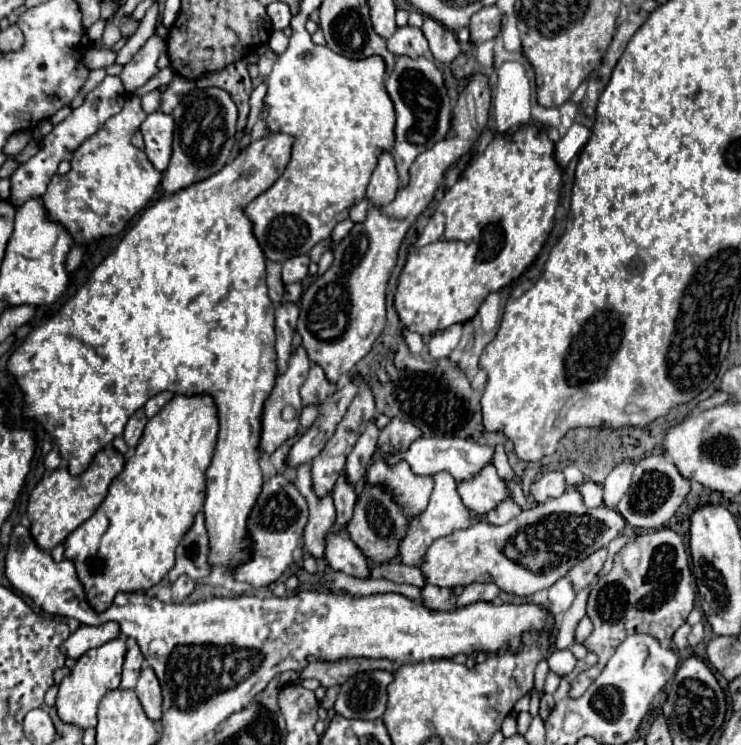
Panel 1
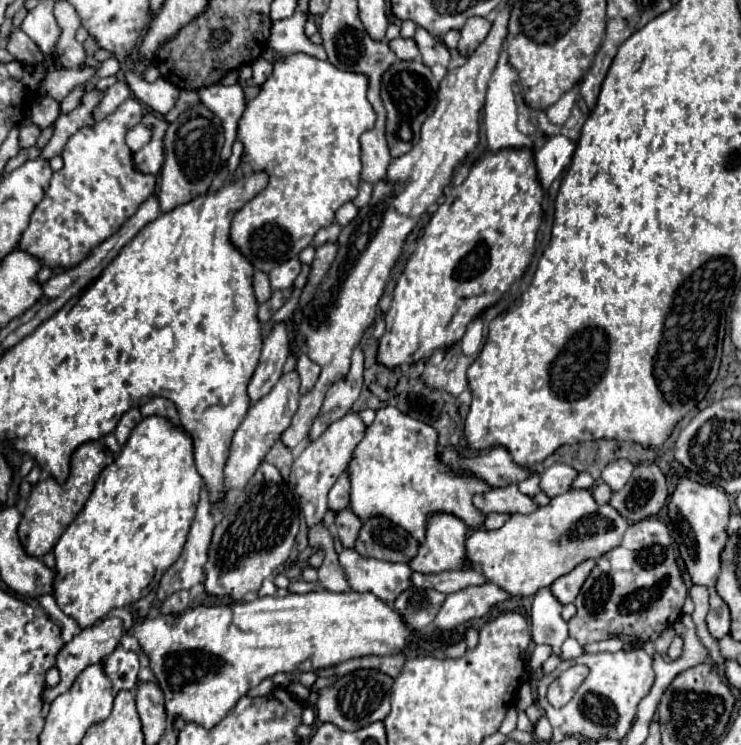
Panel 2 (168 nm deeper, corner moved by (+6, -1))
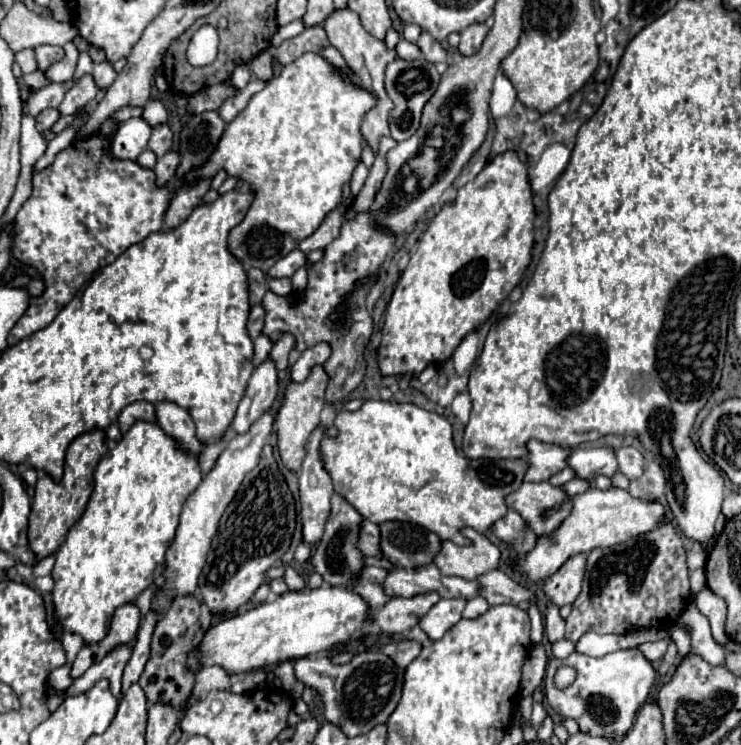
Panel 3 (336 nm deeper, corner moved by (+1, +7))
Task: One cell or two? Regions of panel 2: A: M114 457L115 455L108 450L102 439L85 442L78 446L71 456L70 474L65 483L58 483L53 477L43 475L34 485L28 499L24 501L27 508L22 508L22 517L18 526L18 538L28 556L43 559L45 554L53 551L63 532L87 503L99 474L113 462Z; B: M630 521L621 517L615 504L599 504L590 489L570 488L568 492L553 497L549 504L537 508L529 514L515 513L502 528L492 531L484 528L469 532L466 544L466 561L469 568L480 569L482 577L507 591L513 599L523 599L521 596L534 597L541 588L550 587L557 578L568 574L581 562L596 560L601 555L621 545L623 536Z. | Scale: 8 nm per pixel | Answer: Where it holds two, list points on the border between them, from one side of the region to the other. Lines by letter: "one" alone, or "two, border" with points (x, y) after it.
A: one
B: one

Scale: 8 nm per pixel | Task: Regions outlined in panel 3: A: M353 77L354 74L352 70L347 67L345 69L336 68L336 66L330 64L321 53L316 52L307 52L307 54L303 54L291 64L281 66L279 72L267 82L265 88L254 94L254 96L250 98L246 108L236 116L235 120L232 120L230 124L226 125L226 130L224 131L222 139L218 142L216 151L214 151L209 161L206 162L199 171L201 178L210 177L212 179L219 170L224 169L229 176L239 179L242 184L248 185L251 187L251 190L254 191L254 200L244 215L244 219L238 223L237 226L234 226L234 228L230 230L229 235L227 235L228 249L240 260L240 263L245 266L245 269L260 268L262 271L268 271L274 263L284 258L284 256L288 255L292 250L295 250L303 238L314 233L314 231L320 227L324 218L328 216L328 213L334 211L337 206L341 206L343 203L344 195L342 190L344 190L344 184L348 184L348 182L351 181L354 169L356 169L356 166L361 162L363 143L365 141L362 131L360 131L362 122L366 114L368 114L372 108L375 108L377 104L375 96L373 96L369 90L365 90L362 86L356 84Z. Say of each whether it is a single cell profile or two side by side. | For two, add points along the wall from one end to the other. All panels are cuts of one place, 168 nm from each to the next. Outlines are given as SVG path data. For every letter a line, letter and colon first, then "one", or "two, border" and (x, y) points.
A: one

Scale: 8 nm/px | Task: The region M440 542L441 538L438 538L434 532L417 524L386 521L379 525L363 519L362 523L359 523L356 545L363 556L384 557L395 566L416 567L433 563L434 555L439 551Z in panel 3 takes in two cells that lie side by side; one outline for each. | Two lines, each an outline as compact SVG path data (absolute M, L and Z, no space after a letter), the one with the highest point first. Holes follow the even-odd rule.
M363 519L362 523L359 523L358 543L356 545L363 556L381 557L379 535L379 524L374 524L374 522L366 519Z
M386 521L379 525L381 557L400 567L424 566L433 563L441 538L417 524Z

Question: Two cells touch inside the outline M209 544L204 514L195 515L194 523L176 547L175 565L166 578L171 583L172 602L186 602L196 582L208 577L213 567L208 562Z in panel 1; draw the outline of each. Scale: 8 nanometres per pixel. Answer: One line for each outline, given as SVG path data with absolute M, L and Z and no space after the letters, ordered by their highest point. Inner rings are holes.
M199 512L195 515L193 525L176 547L175 565L168 571L166 578L173 584L181 575L187 575L196 581L208 577L213 570L213 567L209 566L208 555L208 533L204 514Z
M187 575L179 576L170 586L173 595L172 602L186 602L186 598L189 598L189 594L193 592L196 582L196 580L191 579Z

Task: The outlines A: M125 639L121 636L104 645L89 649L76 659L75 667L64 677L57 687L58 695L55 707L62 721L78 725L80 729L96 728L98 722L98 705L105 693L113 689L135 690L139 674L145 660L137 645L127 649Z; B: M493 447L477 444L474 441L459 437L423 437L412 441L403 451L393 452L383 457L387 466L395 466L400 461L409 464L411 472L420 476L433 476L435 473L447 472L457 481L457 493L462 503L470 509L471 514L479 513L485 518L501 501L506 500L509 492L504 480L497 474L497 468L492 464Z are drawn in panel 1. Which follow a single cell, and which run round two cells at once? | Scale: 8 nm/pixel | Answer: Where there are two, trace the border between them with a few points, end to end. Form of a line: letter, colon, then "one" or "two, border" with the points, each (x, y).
A: two, border (128, 649), (124, 654), (122, 662), (119, 687)
B: two, border (491, 464), (485, 464), (472, 476), (458, 483)

